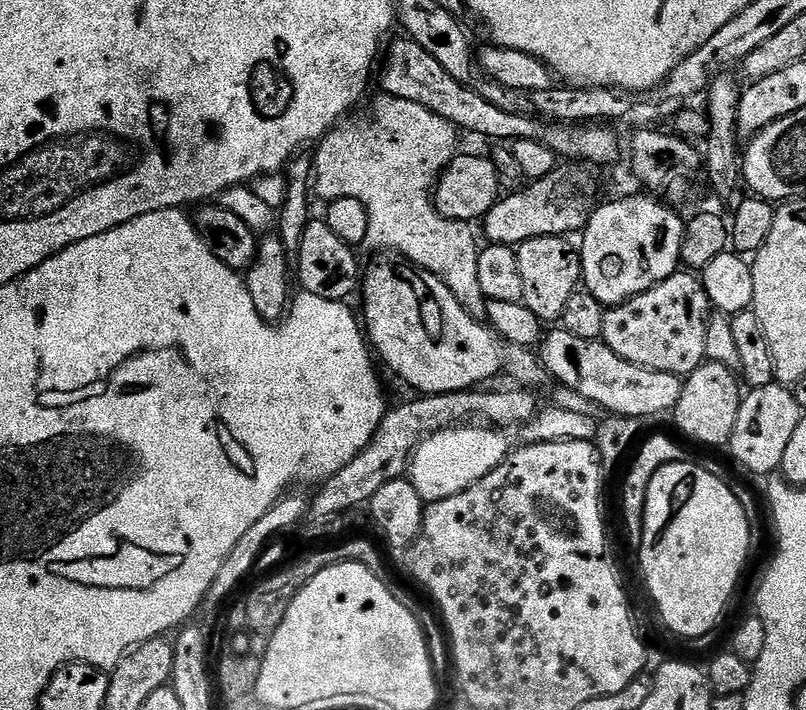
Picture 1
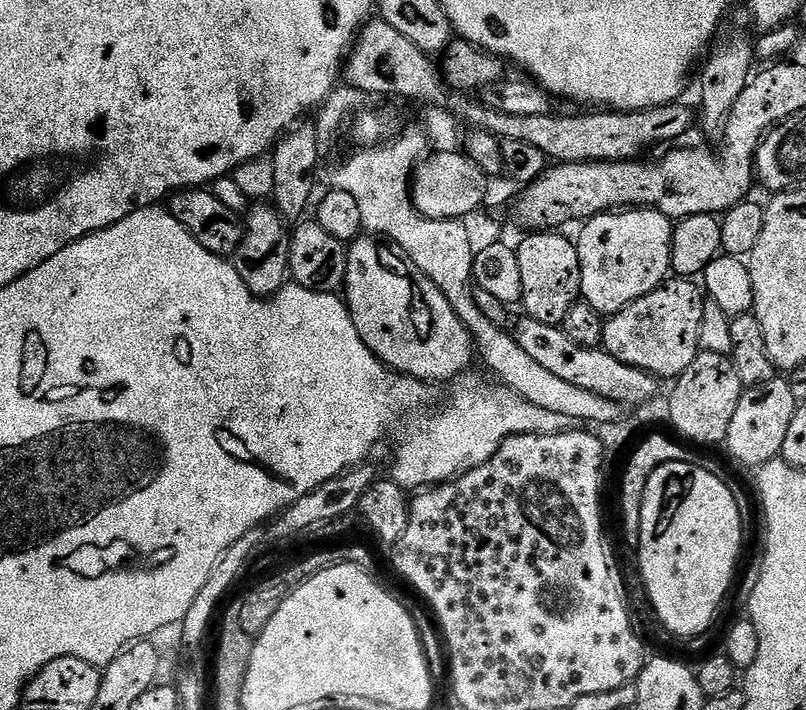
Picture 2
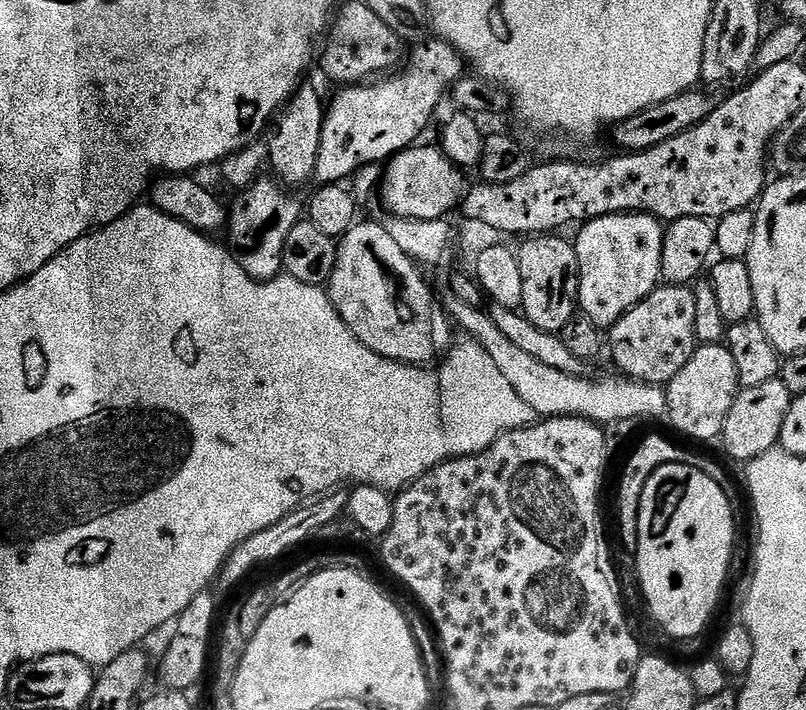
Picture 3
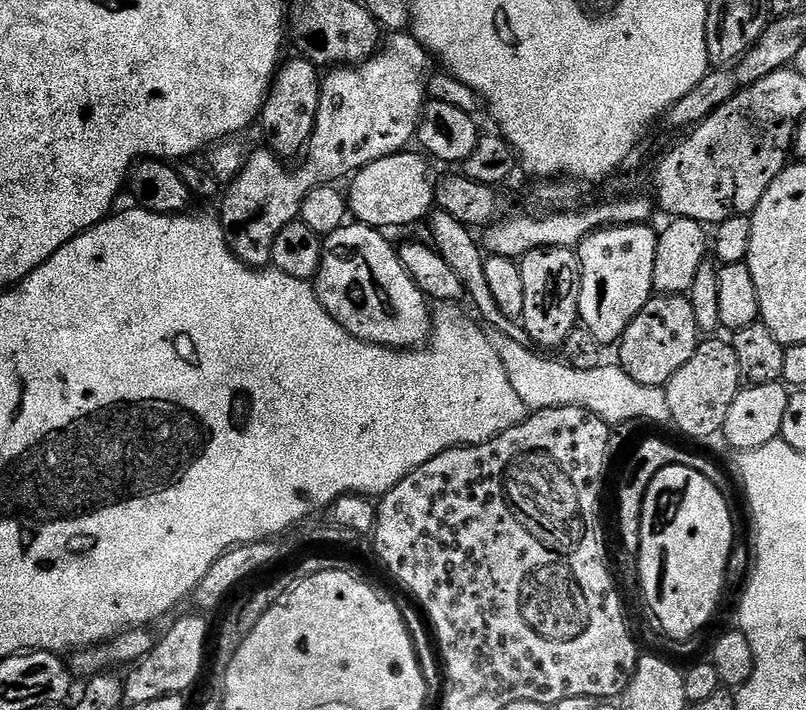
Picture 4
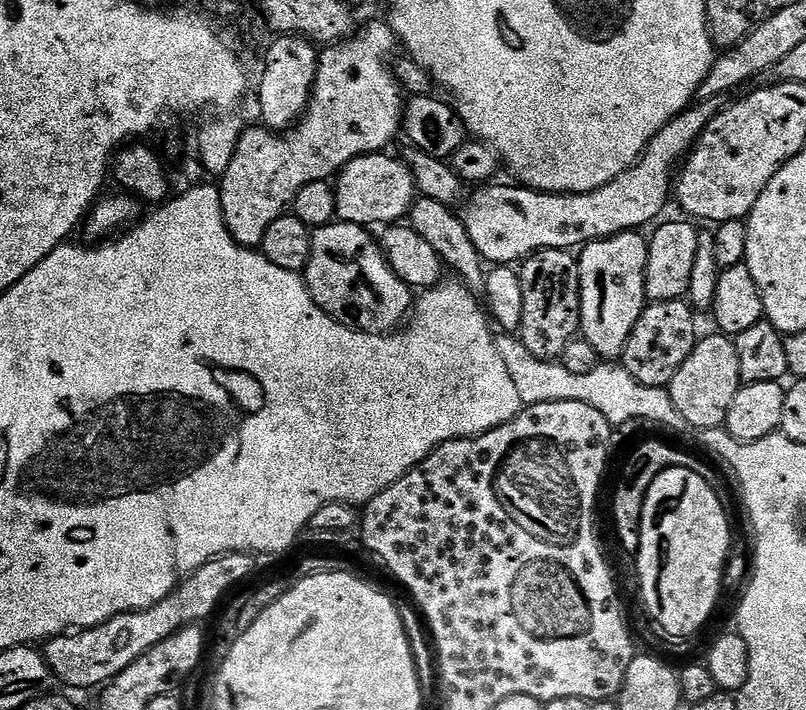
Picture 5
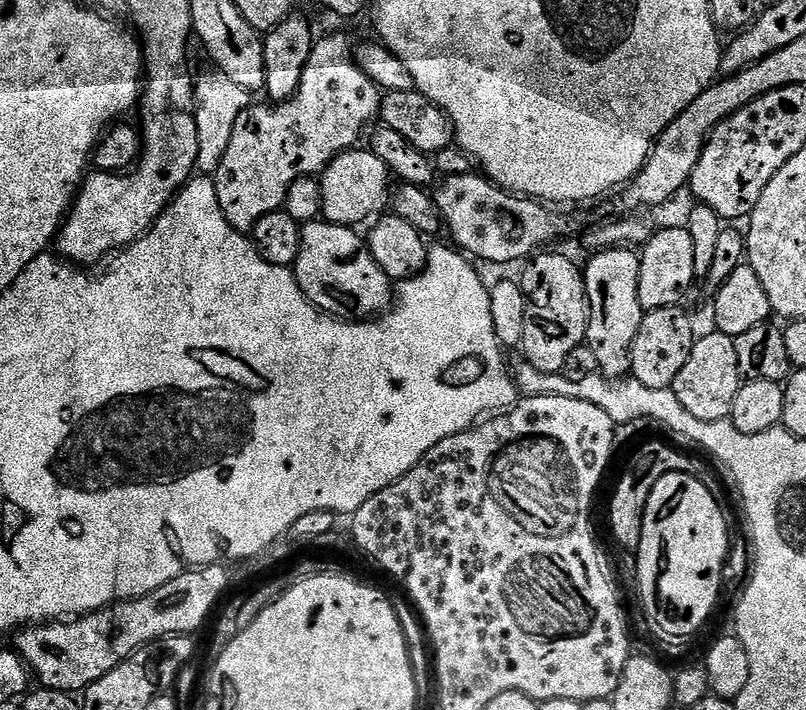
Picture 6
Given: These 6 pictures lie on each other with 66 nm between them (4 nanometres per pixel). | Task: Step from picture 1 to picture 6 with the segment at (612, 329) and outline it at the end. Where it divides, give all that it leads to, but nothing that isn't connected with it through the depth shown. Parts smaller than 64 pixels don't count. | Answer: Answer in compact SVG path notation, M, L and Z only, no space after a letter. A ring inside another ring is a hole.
M677 306L644 313L642 326L638 326L638 334L630 346L631 379L642 382L642 386L651 386L653 390L672 387L686 358L690 358L690 350L698 335L697 329L692 329L692 320L684 310Z

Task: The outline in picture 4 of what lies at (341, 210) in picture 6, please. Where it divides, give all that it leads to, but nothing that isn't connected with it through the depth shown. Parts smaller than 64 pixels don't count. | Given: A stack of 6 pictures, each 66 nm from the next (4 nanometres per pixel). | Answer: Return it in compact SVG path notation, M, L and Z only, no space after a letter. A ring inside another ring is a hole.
M401 150L386 158L378 158L378 162L370 162L351 177L352 185L346 188L346 195L353 221L389 230L416 224L433 211L436 189L434 176L432 180L432 172L428 169L429 161L419 151L412 151Z

